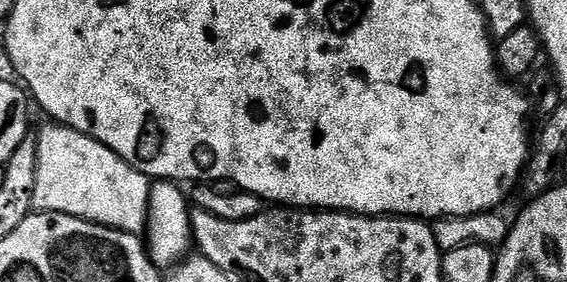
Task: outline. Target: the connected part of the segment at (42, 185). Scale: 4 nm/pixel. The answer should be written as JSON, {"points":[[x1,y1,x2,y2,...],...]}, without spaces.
{"points":[[49,125,36,134,38,155,33,209,76,216,126,234,141,235,150,207,151,179,89,134,81,134,70,126]]}

